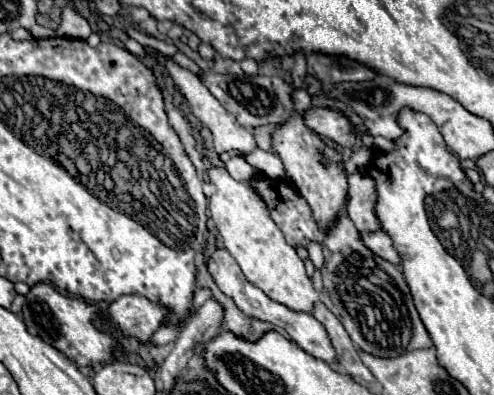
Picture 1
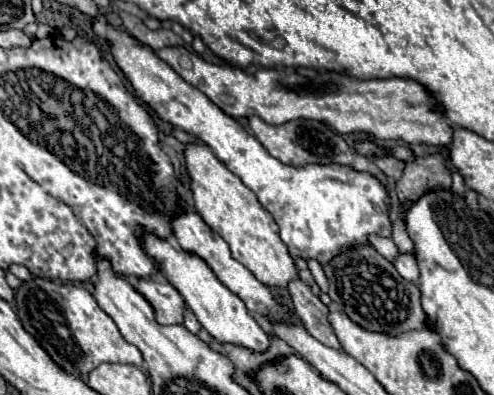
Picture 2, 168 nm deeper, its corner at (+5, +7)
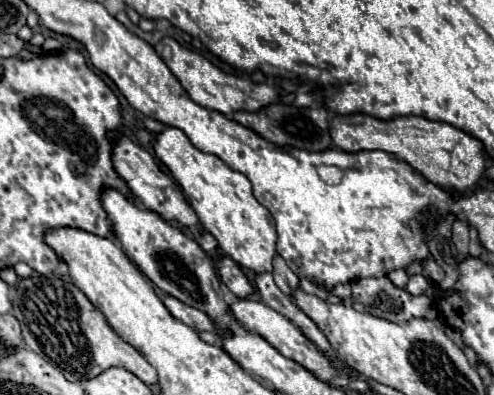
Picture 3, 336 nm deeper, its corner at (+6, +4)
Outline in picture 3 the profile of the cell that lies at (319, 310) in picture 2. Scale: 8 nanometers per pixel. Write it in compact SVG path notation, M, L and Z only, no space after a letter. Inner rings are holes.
M280 255L274 257L274 263L272 263L272 265L274 265L274 271L272 271L274 283L276 283L286 295L290 295L292 289L298 287L298 277L294 275L294 271L290 271L290 267L286 265L286 261L284 261Z

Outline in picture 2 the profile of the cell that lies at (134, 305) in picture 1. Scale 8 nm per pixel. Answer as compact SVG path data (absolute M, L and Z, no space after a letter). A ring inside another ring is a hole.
M159 270L147 280L139 280L135 286L139 294L153 306L155 320L159 324L181 324L185 302L181 294L171 286Z

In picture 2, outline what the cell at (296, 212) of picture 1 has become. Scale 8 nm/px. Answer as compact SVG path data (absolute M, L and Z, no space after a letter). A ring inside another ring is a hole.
M101 14L95 20L93 30L111 42L117 66L129 78L141 100L149 104L163 122L205 142L213 154L257 194L263 208L269 210L277 222L281 240L289 246L293 258L315 258L325 264L341 250L367 244L367 234L371 232L391 236L391 222L385 208L389 192L373 174L355 172L337 164L309 164L305 168L295 168L279 162L257 142L257 138L249 136L237 120L219 112L203 92L187 84L169 64L159 60L151 48L139 46L129 34L115 30Z

